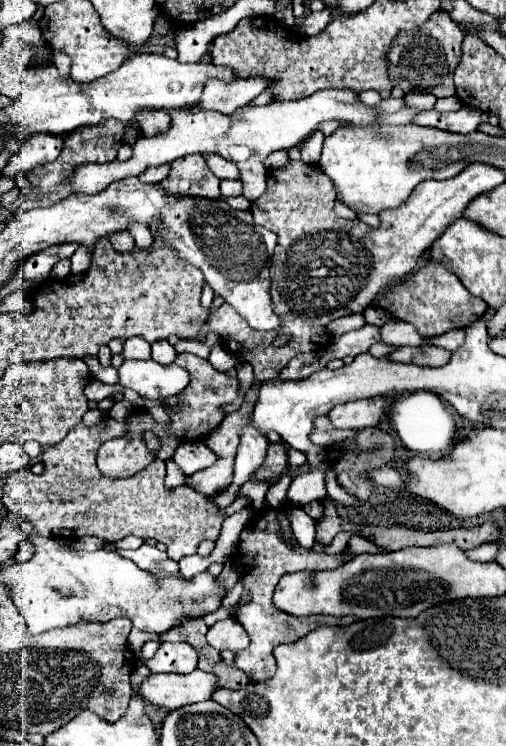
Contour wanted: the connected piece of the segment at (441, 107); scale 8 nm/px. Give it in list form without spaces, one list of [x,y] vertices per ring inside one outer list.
[[[452,96],[452,98],[440,98],[436,102],[436,110],[438,112],[454,112],[454,110],[460,110],[460,108],[462,108],[462,104],[460,104],[460,100],[456,96]]]

